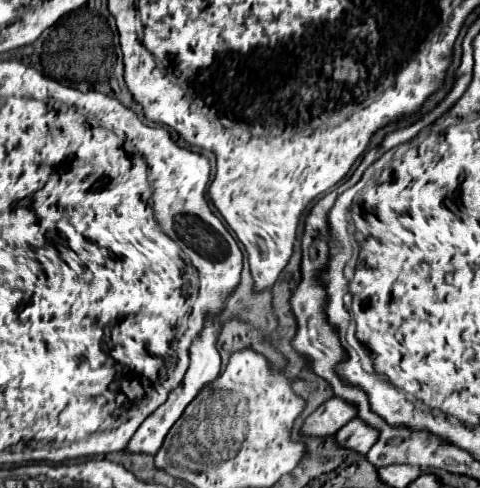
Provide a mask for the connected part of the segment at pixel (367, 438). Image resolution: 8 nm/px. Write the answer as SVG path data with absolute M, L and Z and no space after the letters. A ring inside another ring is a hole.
M361 418L349 420L339 432L337 432L337 442L341 446L351 446L351 450L359 450L361 454L369 452L371 446L379 440L379 430L363 422Z

